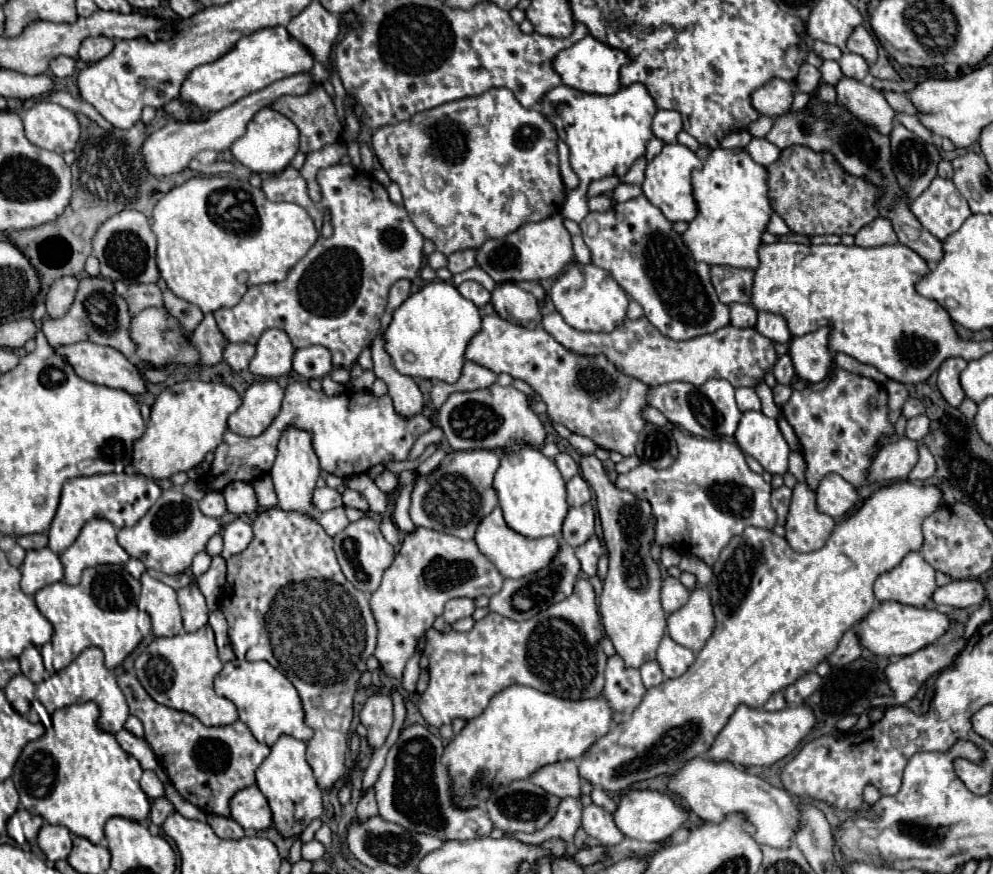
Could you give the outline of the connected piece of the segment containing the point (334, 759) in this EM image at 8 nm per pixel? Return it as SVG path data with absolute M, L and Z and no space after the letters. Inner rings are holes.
M274 507L260 511L254 517L254 541L250 547L228 559L228 575L220 609L230 619L228 637L236 657L248 661L268 661L298 689L306 711L306 723L314 729L314 737L308 741L306 759L314 771L318 787L330 791L346 775L352 699L356 693L356 683L366 671L366 661L376 647L376 621L368 605L368 595L358 591L342 575L332 549L332 537L326 535L320 523L306 515L288 513ZM328 695L334 695L336 703L328 705L328 701L324 701Z

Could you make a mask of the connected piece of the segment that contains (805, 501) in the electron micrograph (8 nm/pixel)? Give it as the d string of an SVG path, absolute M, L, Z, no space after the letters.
M796 483L792 489L790 513L786 519L786 541L794 551L816 551L830 537L836 521L820 513L816 507L816 493L806 487L806 483Z

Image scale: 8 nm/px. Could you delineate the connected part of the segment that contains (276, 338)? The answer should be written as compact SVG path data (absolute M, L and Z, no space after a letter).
M268 329L256 345L256 355L250 361L250 371L270 379L282 377L292 371L294 353L296 349L282 329Z

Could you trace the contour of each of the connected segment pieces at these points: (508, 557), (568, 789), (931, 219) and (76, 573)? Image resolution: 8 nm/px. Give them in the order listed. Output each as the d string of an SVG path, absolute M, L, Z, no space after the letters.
M496 507L488 517L482 519L482 523L478 525L476 531L476 543L478 549L496 565L496 569L500 571L502 577L510 577L510 579L520 579L520 577L528 577L544 567L548 567L552 563L552 559L558 555L560 543L558 537L542 537L542 539L528 539L516 531L512 531L504 517L502 517L502 509Z
M560 761L552 765L544 765L536 773L530 775L530 781L542 787L546 793L556 797L578 797L580 795L580 779L576 761Z
M936 177L912 203L912 213L934 237L944 241L972 215L968 201L950 179Z
M106 519L88 521L78 539L60 553L64 565L64 581L68 585L78 585L80 575L86 567L96 565L122 565L130 555L116 541L116 527Z

